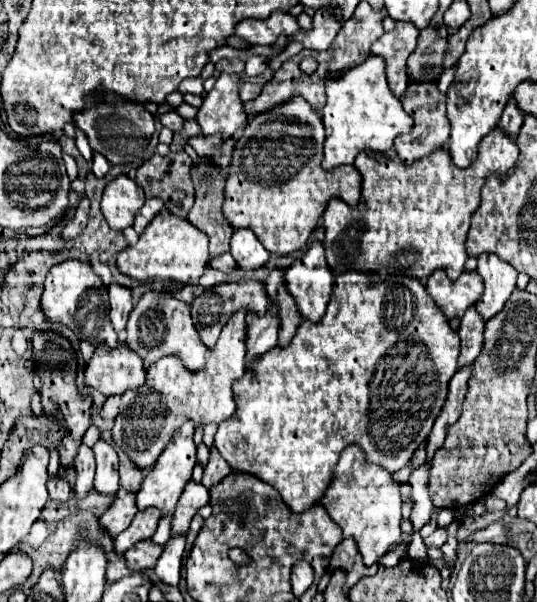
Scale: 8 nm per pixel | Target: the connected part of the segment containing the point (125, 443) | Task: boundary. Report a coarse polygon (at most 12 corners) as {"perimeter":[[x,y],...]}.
{"perimeter":[[244,318],[206,366],[166,356],[122,394],[112,442],[146,470],[184,422],[234,414],[246,372]]}

